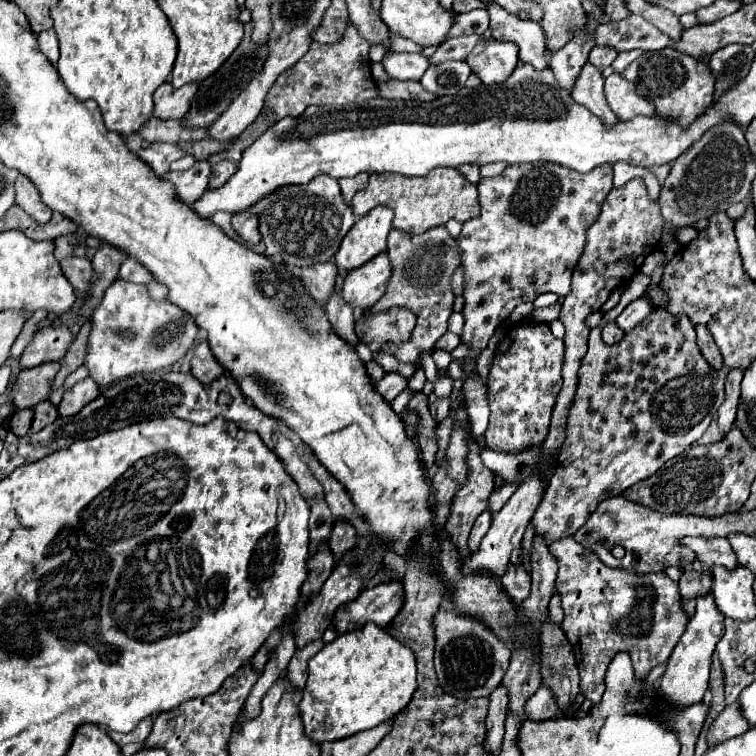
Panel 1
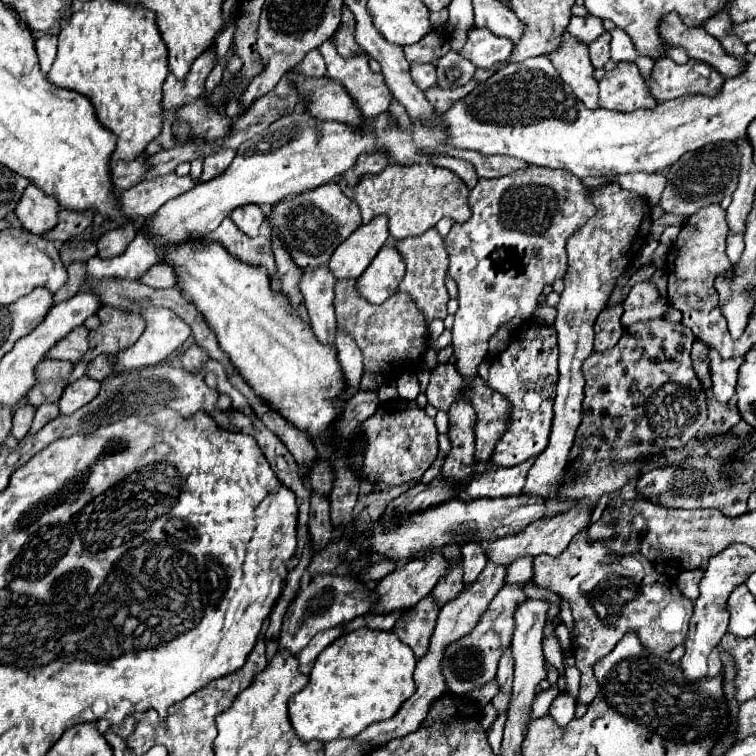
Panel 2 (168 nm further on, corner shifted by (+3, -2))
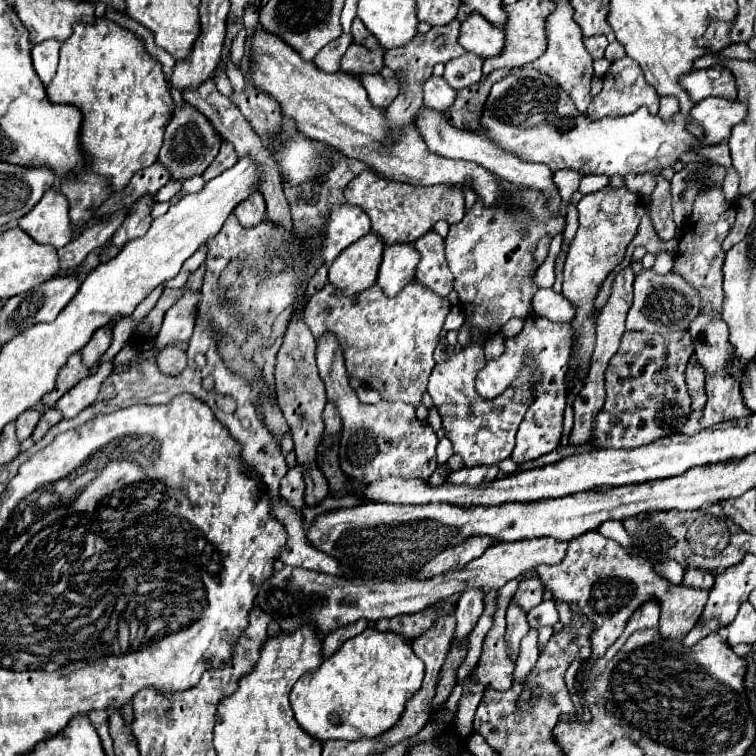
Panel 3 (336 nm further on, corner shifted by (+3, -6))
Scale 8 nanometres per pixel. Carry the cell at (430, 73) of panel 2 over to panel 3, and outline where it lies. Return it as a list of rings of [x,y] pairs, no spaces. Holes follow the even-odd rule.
[[[431,75],[427,83],[423,83],[423,105],[435,111],[445,111],[455,101],[455,91],[445,83],[443,77]]]

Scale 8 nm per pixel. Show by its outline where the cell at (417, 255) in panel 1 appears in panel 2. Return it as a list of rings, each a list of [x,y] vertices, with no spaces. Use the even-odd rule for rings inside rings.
[[[433,227],[419,237],[407,237],[403,241],[399,241],[397,249],[405,257],[405,263],[407,263],[407,273],[399,285],[399,291],[409,293],[417,301],[417,307],[421,307],[421,311],[425,313],[427,323],[431,323],[433,319],[445,319],[447,317],[447,301],[449,301],[449,293],[445,289],[449,259],[447,259],[443,237]]]

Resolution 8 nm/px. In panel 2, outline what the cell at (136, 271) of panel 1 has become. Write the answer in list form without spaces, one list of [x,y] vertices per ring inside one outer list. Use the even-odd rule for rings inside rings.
[[[157,265],[157,267],[151,267],[151,271],[141,277],[141,283],[151,285],[155,289],[175,287],[177,285],[177,275],[175,275],[175,269],[171,265]]]

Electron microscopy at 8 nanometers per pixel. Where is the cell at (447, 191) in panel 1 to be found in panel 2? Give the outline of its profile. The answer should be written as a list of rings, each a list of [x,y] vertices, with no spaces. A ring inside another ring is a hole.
[[[389,163],[381,173],[377,175],[363,175],[359,183],[351,189],[345,183],[341,183],[343,193],[347,197],[355,199],[357,193],[357,203],[361,207],[363,223],[369,223],[377,215],[387,215],[389,217],[389,233],[395,241],[401,241],[405,237],[415,237],[425,233],[427,229],[435,227],[439,219],[449,217],[453,221],[467,221],[469,219],[469,189],[467,185],[449,169],[435,167],[431,163],[415,163],[415,165],[397,165]]]

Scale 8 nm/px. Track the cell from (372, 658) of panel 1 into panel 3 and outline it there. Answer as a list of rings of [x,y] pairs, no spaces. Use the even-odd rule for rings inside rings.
[[[369,627],[355,639],[347,639],[329,659],[321,663],[321,667],[313,675],[301,677],[301,681],[297,681],[295,687],[291,689],[289,703],[301,729],[319,741],[327,739],[355,741],[361,737],[377,737],[381,735],[381,731],[389,731],[389,727],[393,727],[393,723],[401,719],[405,703],[421,687],[423,671],[425,671],[423,661],[413,653],[407,639],[395,633],[383,633]]]

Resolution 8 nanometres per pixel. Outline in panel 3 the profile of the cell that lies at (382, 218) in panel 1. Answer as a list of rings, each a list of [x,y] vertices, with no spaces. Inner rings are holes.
[[[365,235],[365,239],[353,243],[349,251],[341,251],[341,255],[331,263],[329,283],[345,295],[355,295],[357,291],[371,287],[377,279],[383,247],[385,243],[379,235]]]

